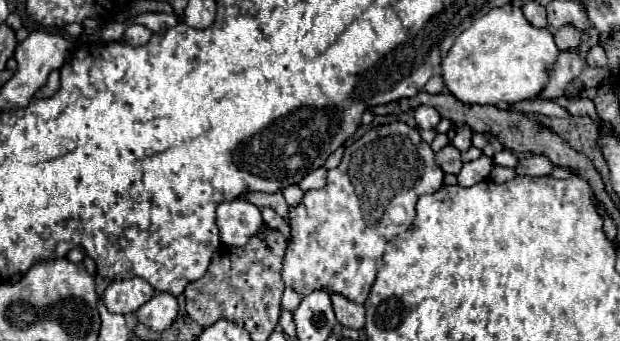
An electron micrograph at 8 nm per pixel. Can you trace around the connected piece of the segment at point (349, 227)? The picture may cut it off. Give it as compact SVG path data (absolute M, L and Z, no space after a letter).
M394 122L392 126L368 130L360 140L344 150L340 166L328 170L326 186L306 192L304 202L296 208L290 208L292 242L282 262L284 284L288 288L294 288L298 294L310 294L312 290L328 288L332 294L338 292L348 300L362 304L372 290L378 268L382 266L386 242L400 232L400 226L390 220L392 206L416 206L420 196L442 188L442 178L444 172L436 164L430 144L420 138L420 132L416 128L404 122Z

